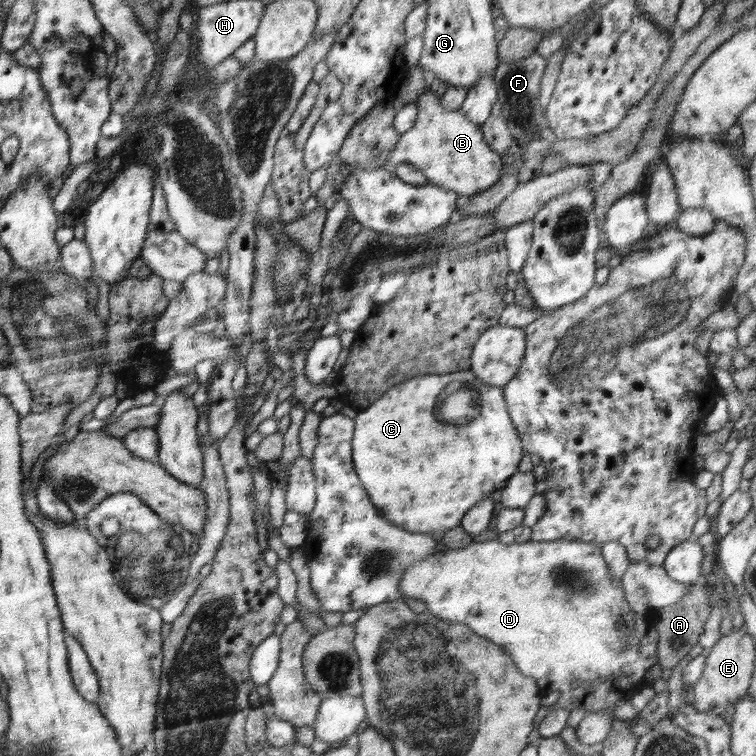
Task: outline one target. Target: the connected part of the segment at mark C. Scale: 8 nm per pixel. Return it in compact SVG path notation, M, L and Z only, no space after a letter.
M471 370L404 381L353 419L352 458L357 476L378 512L408 532L432 534L458 526L468 510L501 488L525 454L522 440L506 412L503 389L484 384Z

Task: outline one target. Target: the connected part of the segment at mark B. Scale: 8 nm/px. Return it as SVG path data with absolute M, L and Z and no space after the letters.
M422 92L416 100L418 116L412 128L400 135L392 154L382 163L382 169L394 171L396 164L414 164L428 182L452 190L458 195L472 196L494 186L500 179L502 156L484 142L481 125L470 121L461 110L446 110L434 92Z

